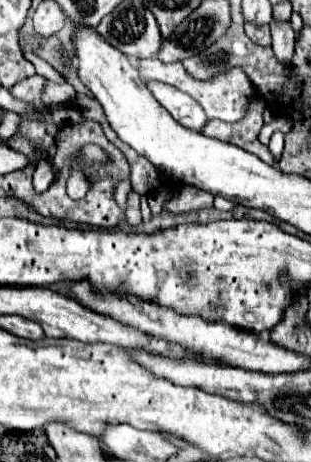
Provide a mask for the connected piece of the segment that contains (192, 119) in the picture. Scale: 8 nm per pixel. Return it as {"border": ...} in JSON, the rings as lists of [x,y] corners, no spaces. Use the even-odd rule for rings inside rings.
{"border":[[[148,81],[146,87],[154,95],[154,99],[180,125],[184,125],[188,129],[194,129],[194,131],[202,131],[202,125],[206,125],[208,117],[204,113],[204,109],[198,105],[198,101],[194,101],[190,95],[174,89],[172,85],[166,85],[166,83],[160,83],[160,81]]]}

